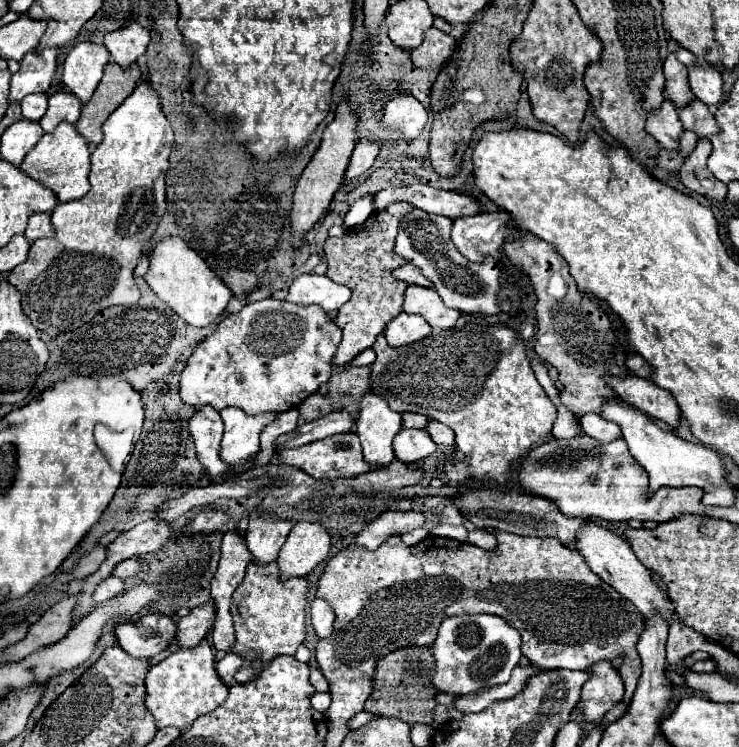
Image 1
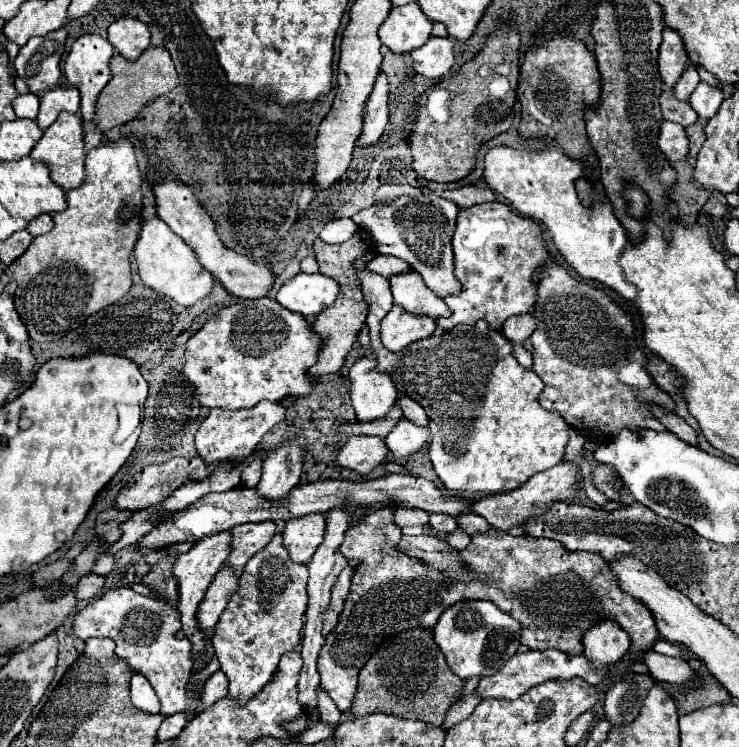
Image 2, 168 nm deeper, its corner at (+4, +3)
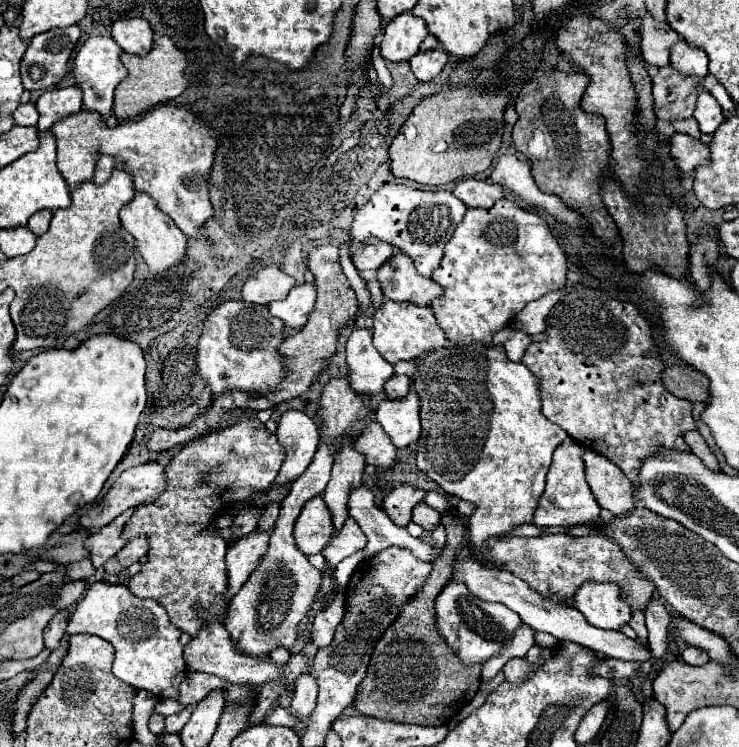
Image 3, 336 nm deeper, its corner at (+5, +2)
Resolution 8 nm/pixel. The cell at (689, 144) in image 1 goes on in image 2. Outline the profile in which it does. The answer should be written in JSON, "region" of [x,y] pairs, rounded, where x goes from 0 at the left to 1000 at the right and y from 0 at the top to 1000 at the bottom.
{"region":[[[900,118],[894,131],[894,150],[897,150],[897,161],[908,161],[908,163],[916,163],[922,169],[930,169],[930,166],[940,166],[946,161],[943,150],[938,150],[938,145],[932,142],[932,137],[924,137],[924,134],[916,134],[913,126],[911,126],[911,118]]]}

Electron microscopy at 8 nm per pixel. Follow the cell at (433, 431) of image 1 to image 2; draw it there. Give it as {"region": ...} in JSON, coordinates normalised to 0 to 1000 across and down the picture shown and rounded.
{"region":[[[545,530],[545,533],[537,538],[537,544],[543,546],[545,557],[551,557],[556,565],[562,565],[564,570],[578,570],[575,549],[572,549],[562,535],[556,535],[553,530]]]}

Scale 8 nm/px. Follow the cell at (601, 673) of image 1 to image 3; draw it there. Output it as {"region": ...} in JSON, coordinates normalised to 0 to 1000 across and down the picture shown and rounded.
{"region":[[[790,780],[779,794],[779,815],[798,837],[823,845],[839,845],[855,829],[853,813],[839,802],[839,788],[831,780]]]}

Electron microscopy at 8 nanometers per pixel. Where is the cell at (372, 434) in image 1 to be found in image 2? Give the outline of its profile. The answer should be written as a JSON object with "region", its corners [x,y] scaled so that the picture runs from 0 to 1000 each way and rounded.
{"region":[[[491,477],[472,493],[475,535],[486,565],[521,557],[537,535],[537,522],[524,498],[510,495],[510,482]]]}

